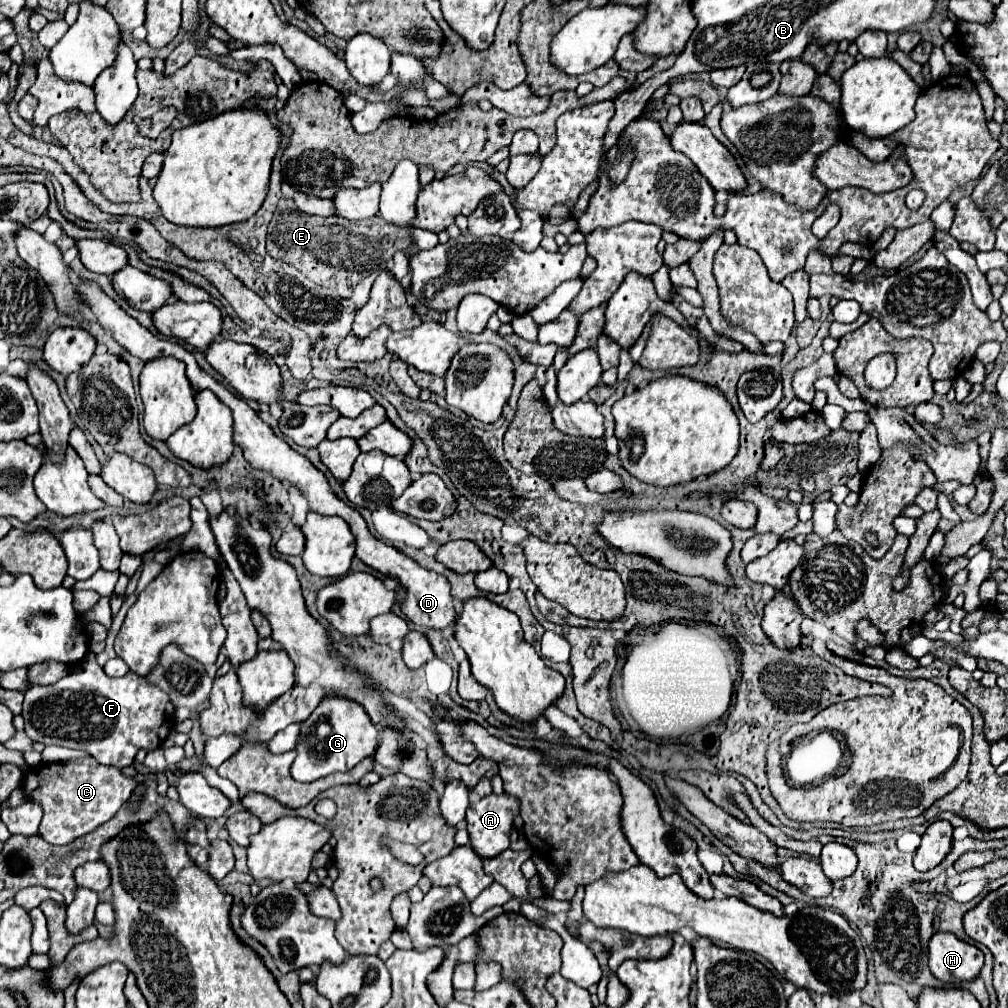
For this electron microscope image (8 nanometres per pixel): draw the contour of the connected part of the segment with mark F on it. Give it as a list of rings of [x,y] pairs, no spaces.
[[[89,652],[89,656],[83,660],[81,670],[67,674],[65,678],[61,678],[59,682],[51,686],[31,686],[25,692],[21,714],[25,718],[25,734],[33,742],[87,750],[101,764],[115,766],[115,768],[131,766],[139,748],[145,748],[145,750],[159,748],[165,736],[169,734],[171,726],[175,724],[175,722],[169,722],[173,718],[173,706],[169,702],[169,696],[163,690],[149,684],[143,676],[135,676],[133,672],[127,672],[121,678],[107,676],[103,668],[97,664],[93,652]]]

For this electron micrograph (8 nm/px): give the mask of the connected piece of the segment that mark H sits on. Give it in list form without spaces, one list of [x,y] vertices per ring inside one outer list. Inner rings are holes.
[[[935,932],[929,940],[929,968],[945,984],[959,986],[963,980],[973,980],[983,966],[983,952],[965,940],[959,940],[953,932]]]

